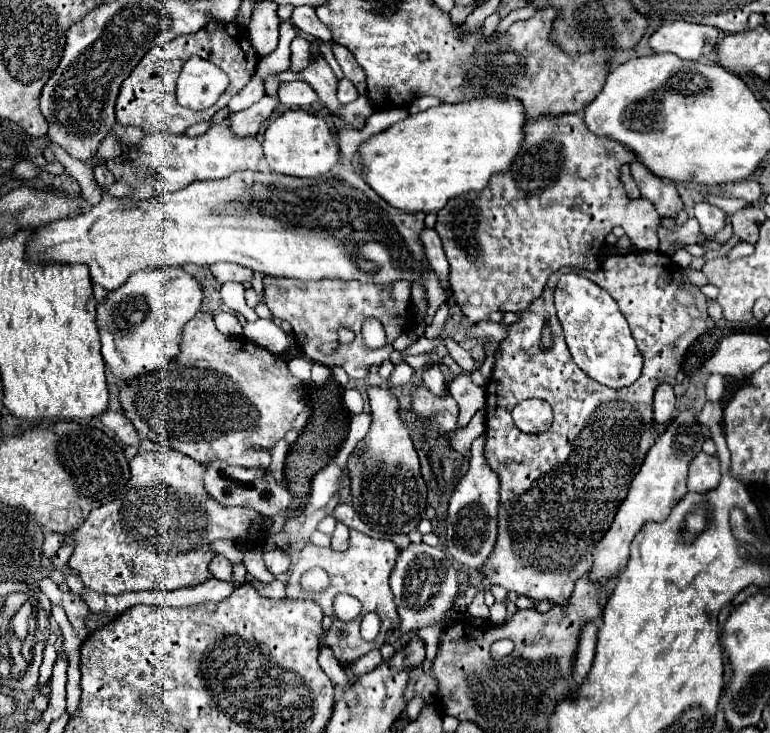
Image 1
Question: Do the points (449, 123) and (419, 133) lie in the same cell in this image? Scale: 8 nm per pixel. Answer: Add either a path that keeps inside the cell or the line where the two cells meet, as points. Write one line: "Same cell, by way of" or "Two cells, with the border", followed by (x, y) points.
Same cell, by way of (434, 134)

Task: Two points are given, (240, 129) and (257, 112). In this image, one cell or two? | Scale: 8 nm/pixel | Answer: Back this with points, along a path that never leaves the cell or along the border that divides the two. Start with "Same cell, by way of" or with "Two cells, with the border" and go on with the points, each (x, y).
Same cell, by way of (247, 119)

